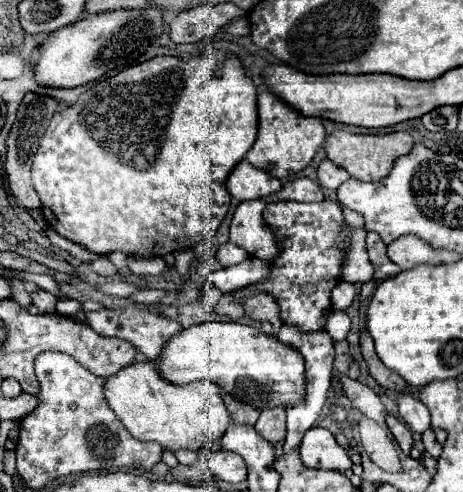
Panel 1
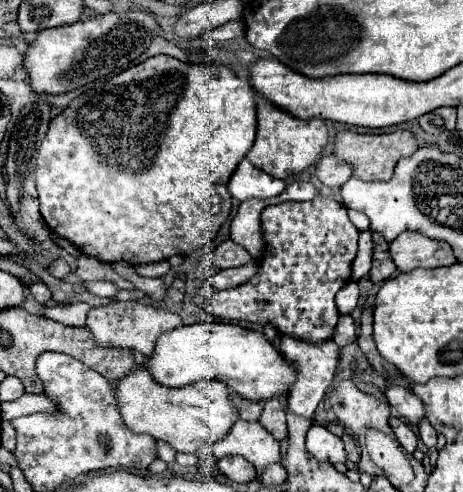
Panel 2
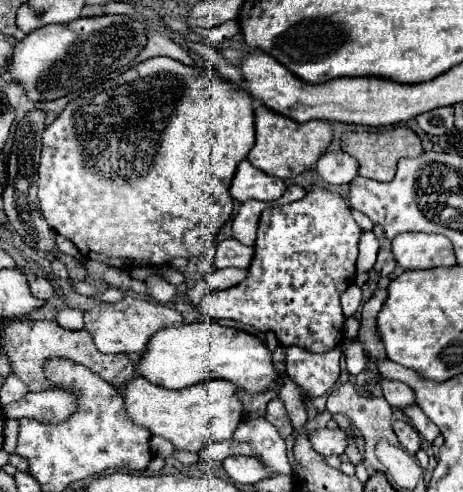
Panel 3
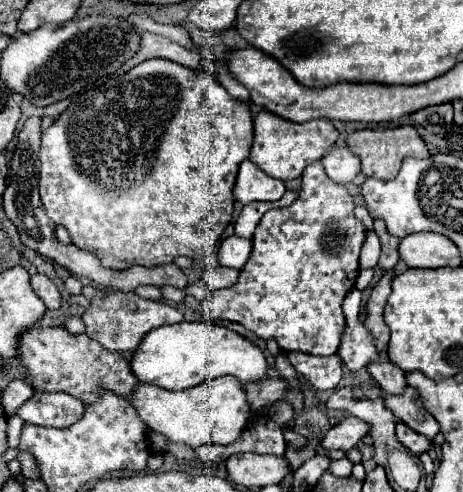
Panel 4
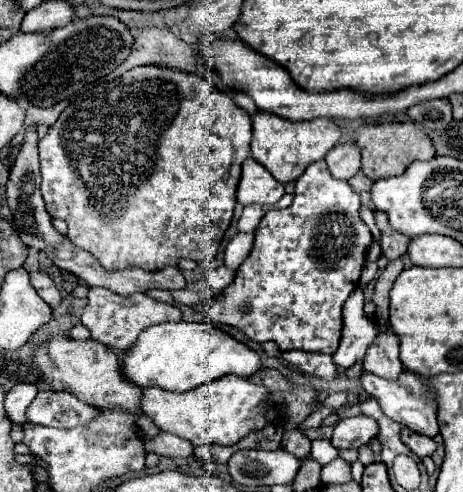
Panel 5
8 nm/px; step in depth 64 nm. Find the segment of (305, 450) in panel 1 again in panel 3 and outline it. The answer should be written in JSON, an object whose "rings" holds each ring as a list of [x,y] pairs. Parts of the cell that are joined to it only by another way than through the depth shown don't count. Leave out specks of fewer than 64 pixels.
{"rings":[[[320,428],[310,432],[310,444],[320,456],[340,456],[346,448],[346,434],[340,428]]]}

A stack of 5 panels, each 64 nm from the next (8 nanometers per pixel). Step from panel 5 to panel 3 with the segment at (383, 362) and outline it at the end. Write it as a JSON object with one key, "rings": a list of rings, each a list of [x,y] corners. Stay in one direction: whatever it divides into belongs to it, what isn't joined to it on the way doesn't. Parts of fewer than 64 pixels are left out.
{"rings":[[[384,378],[382,380],[382,392],[384,392],[384,398],[388,400],[388,404],[392,408],[406,410],[406,408],[410,408],[410,406],[416,404],[414,392],[406,384],[402,384],[398,380],[386,380]]]}

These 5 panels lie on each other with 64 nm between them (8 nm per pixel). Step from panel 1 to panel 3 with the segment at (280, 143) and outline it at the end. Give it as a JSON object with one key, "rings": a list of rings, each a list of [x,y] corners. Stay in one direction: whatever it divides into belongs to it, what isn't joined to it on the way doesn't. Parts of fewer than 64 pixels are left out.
{"rings":[[[258,104],[256,106],[256,144],[248,152],[248,160],[252,162],[252,166],[260,168],[262,172],[286,180],[312,168],[318,162],[318,158],[326,152],[330,140],[332,140],[332,128],[328,122],[308,120],[300,124],[266,108],[264,104]]]}

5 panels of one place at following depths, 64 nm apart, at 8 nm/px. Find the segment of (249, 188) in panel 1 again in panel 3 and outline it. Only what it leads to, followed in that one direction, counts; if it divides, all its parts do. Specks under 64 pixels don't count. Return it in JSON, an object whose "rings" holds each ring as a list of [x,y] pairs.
{"rings":[[[248,160],[240,162],[230,186],[230,194],[238,202],[246,202],[250,198],[272,202],[280,198],[284,190],[286,190],[286,184],[280,178],[264,174],[262,170],[254,168]]]}

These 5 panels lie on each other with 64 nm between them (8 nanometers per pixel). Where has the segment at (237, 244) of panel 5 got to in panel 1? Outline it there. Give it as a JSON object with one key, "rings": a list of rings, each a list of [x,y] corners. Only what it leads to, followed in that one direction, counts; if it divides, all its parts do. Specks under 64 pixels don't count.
{"rings":[[[226,242],[224,246],[220,246],[220,250],[218,250],[218,262],[220,262],[222,266],[240,264],[240,262],[244,262],[246,258],[248,258],[248,254],[244,252],[244,248],[234,246],[234,244],[230,244],[230,242]]]}

